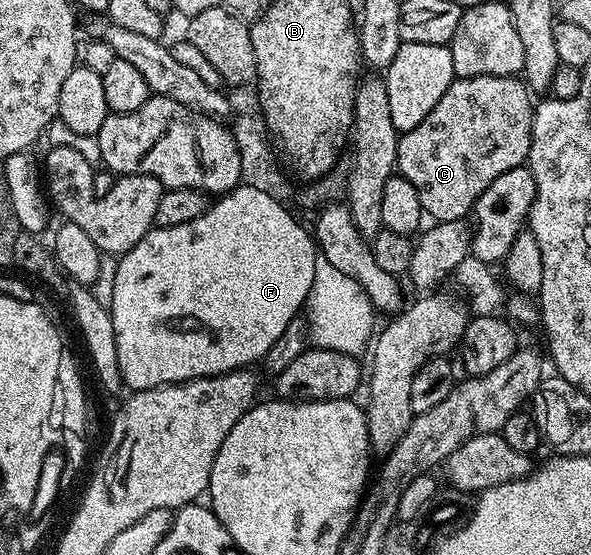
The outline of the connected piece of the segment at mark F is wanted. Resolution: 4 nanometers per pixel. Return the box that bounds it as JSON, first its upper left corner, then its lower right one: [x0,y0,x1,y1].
[108,184,320,391]

